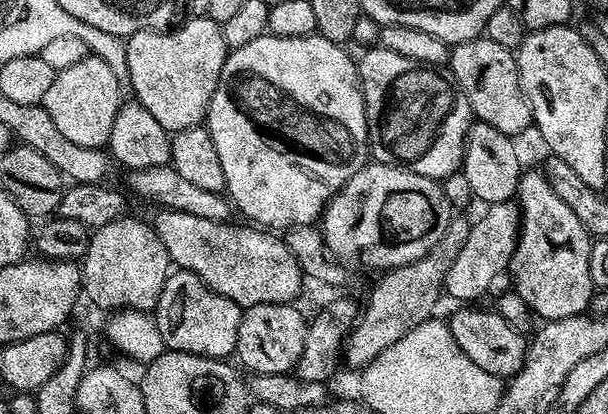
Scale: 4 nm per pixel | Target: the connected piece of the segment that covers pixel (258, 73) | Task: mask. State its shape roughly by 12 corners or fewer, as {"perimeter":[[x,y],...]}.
{"perimeter":[[230,51],[205,128],[244,219],[320,221],[368,165],[356,59]]}

